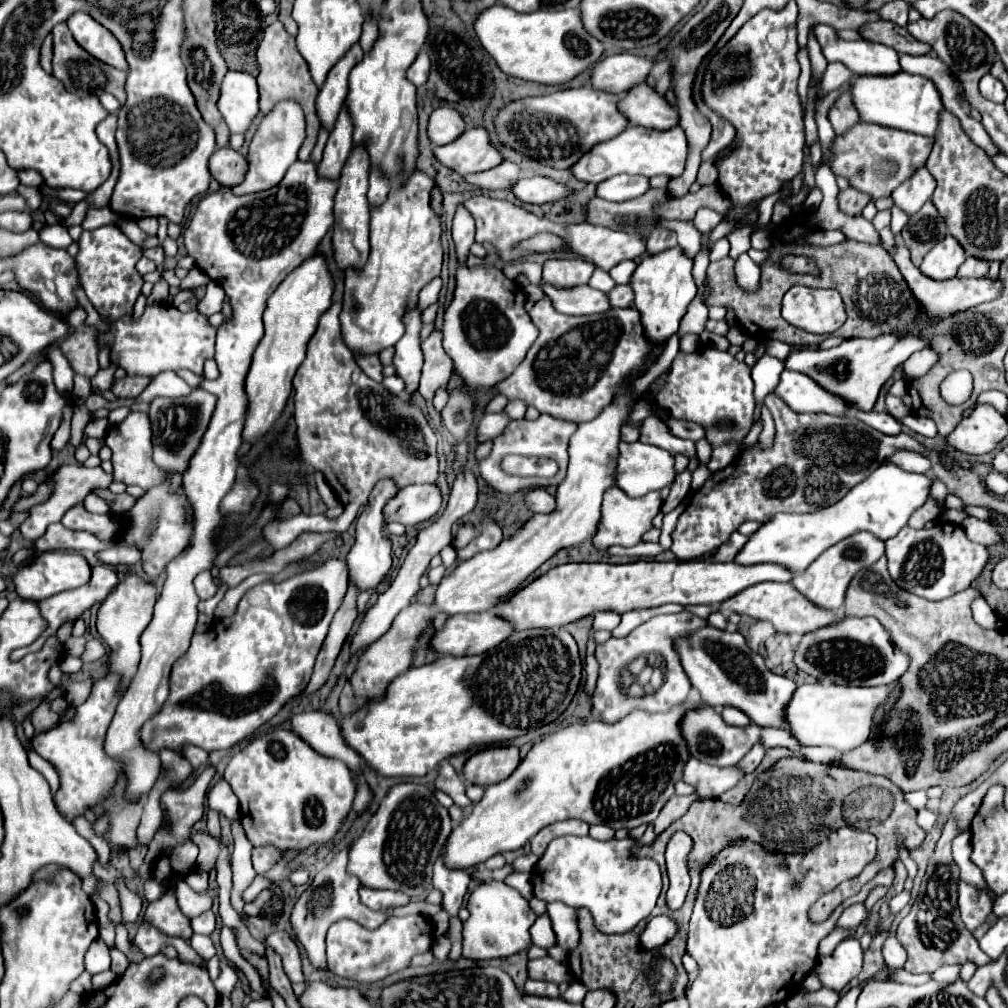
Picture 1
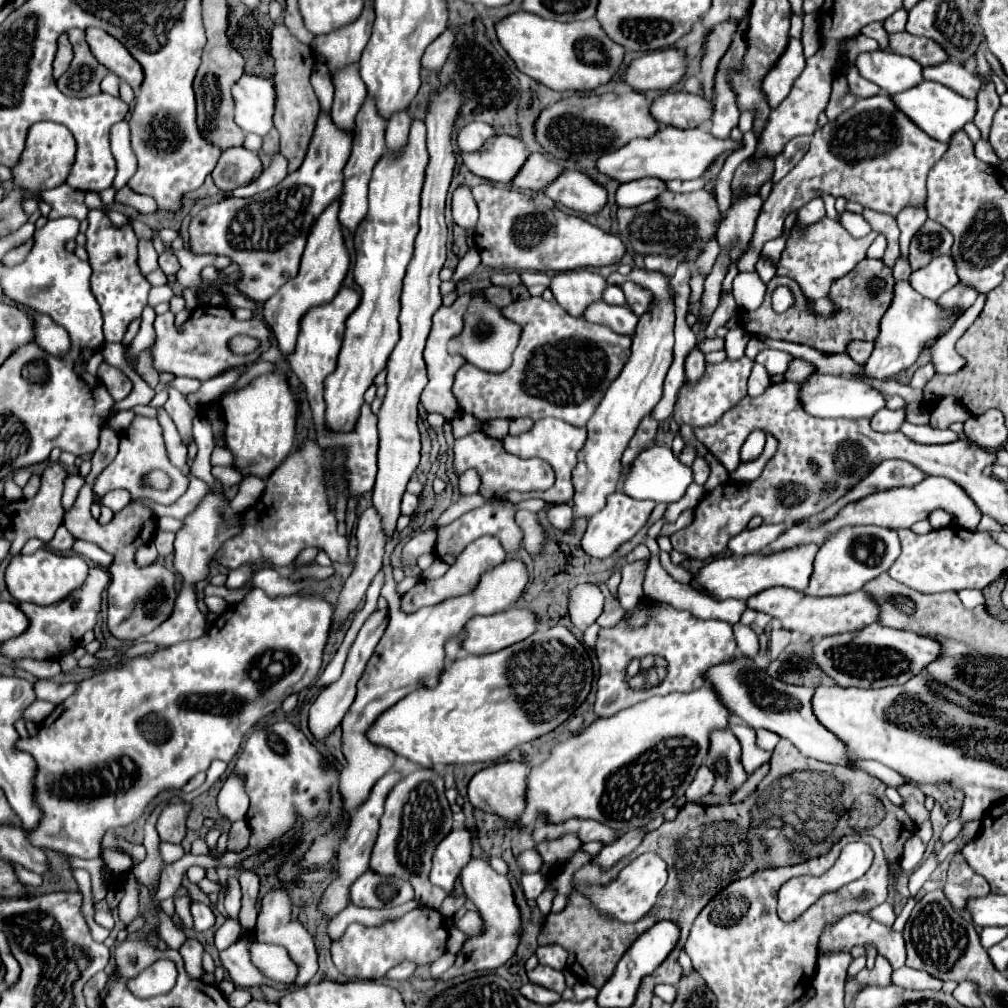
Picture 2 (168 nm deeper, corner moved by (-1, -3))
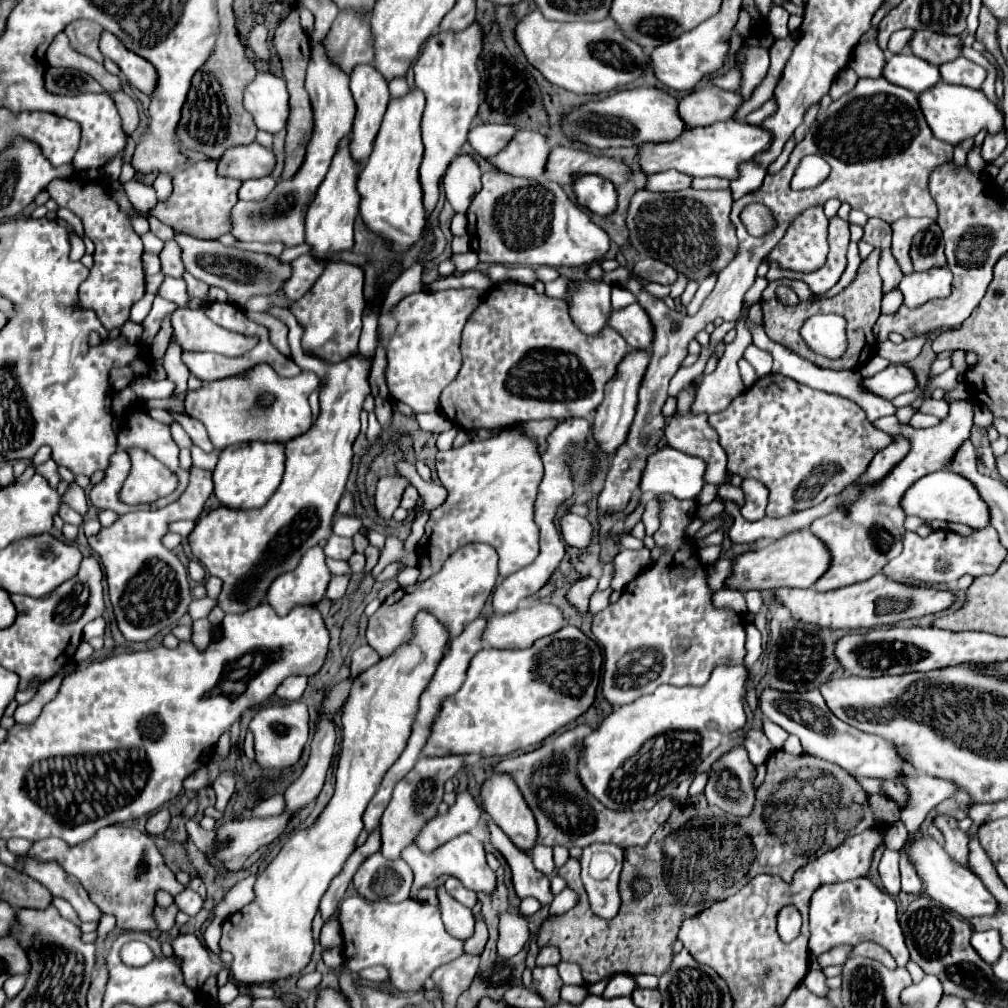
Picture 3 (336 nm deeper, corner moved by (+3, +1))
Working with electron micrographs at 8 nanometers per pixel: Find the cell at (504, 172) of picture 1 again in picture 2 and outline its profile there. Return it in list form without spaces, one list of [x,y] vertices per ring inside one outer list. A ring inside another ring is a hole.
[[[533,153],[531,159],[527,159],[527,167],[523,167],[517,179],[513,179],[513,185],[523,191],[539,191],[553,183],[561,173],[563,169],[549,161],[543,153]]]

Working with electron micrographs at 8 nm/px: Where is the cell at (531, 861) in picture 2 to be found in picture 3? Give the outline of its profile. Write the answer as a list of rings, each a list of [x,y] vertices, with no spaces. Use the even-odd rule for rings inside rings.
[[[537,845],[531,849],[529,853],[535,869],[543,871],[545,875],[551,875],[555,871],[555,865],[553,865],[553,855],[551,855],[551,849],[549,847],[543,847],[543,845]]]

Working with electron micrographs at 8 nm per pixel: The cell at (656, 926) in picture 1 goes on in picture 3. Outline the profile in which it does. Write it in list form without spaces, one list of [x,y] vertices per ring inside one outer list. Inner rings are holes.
[[[615,973],[609,979],[609,983],[607,983],[605,991],[603,991],[603,997],[607,997],[607,999],[613,999],[613,997],[631,997],[635,987],[637,987],[637,983],[635,983],[631,973]]]

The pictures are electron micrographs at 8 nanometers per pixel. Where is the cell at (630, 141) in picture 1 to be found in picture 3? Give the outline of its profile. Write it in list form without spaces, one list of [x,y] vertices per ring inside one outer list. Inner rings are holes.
[[[719,121],[707,127],[687,127],[677,139],[665,141],[665,143],[643,143],[639,145],[637,151],[637,161],[643,169],[645,175],[659,173],[659,171],[669,171],[675,169],[679,173],[691,175],[691,177],[725,177],[725,179],[735,179],[737,177],[737,167],[739,163],[751,161],[755,153],[761,153],[769,147],[771,135],[761,129],[747,125],[745,121]]]

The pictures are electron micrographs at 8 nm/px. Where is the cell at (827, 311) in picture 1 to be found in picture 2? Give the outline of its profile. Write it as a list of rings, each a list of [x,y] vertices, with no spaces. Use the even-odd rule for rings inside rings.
[[[829,217],[819,221],[819,225],[815,223],[815,227],[807,227],[807,231],[803,235],[799,235],[799,229],[793,229],[791,237],[787,241],[787,247],[781,255],[781,261],[777,265],[777,275],[795,279],[801,285],[803,293],[811,299],[815,309],[821,315],[829,315],[831,303],[827,303],[827,295],[829,295],[833,281],[847,275],[865,257],[867,247],[873,243],[875,237],[877,235],[871,231],[867,237],[855,239],[845,231],[845,227],[841,223],[837,223]]]

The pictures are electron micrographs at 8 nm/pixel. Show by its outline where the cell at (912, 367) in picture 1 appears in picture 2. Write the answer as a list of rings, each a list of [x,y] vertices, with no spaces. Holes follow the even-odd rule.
[[[979,297],[971,307],[969,311],[951,327],[949,333],[945,333],[937,343],[935,347],[931,347],[931,363],[935,365],[937,373],[957,373],[965,367],[965,359],[955,351],[955,343],[957,339],[969,329],[969,325],[977,319],[977,315],[981,313],[983,309],[983,303],[985,303],[985,297]]]

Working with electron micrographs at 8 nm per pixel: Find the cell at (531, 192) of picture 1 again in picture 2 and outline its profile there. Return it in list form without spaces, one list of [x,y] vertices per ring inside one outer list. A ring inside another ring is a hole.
[[[563,171],[563,175],[559,175],[551,187],[545,187],[543,193],[553,201],[587,215],[599,213],[607,203],[607,189],[581,171]]]

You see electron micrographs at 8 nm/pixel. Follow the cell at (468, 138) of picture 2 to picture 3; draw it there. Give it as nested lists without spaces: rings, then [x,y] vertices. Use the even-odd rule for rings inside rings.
[[[477,125],[469,131],[467,139],[471,143],[471,147],[475,149],[475,153],[479,153],[481,157],[489,157],[495,155],[497,151],[501,151],[507,141],[515,135],[515,127],[511,125]]]

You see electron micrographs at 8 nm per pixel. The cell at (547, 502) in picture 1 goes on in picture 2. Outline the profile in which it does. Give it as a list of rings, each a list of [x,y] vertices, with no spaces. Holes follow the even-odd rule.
[[[567,503],[551,505],[547,517],[549,517],[549,521],[551,521],[551,525],[553,525],[555,529],[571,531],[571,527],[573,527],[573,509],[571,509]]]

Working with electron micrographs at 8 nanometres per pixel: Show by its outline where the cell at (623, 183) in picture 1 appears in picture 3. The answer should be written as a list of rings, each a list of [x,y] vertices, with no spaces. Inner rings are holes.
[[[667,171],[667,173],[655,173],[647,177],[645,189],[651,193],[663,193],[663,191],[679,191],[687,189],[691,183],[689,175],[677,173],[677,171]]]

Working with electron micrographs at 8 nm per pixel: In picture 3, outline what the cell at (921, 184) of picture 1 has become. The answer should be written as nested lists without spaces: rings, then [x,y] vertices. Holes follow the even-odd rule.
[[[903,217],[903,219],[897,219],[895,223],[891,223],[891,229],[893,229],[893,257],[897,259],[897,263],[899,263],[899,267],[901,267],[901,271],[907,275],[907,273],[911,273],[913,271],[913,265],[911,265],[911,257],[909,257],[909,247],[911,247],[911,239],[913,239],[913,235],[919,231],[919,229],[923,229],[923,227],[929,227],[931,223],[935,223],[935,221],[931,221],[931,219],[927,219],[927,217],[921,217],[921,219],[911,219],[911,217]]]

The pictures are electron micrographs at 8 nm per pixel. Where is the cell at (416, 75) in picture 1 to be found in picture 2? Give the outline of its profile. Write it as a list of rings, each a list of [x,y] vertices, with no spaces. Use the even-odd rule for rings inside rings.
[[[447,29],[427,47],[427,51],[423,55],[423,67],[425,69],[433,71],[433,69],[441,69],[443,67],[443,63],[447,61],[449,53],[451,53],[451,49],[455,45],[455,35],[457,35],[455,29]]]

